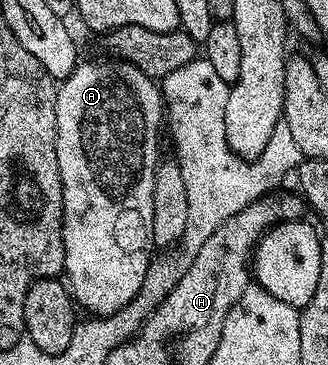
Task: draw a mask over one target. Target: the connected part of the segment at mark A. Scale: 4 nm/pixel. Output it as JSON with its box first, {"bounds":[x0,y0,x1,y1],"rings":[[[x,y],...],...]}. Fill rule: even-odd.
{"bounds":[56,60,166,316],"rings":[[[119,60],[107,61],[108,62],[81,61],[76,69],[72,71],[72,74],[59,83],[56,92],[56,159],[58,160],[60,179],[62,180],[62,208],[64,209],[64,274],[66,275],[66,285],[74,299],[75,305],[79,307],[81,311],[89,310],[87,313],[92,316],[107,316],[114,312],[118,312],[126,304],[130,304],[130,300],[134,300],[138,288],[142,288],[142,284],[146,280],[148,264],[153,261],[154,258],[154,247],[152,244],[152,229],[154,228],[154,176],[156,175],[157,166],[159,166],[162,161],[162,155],[160,155],[160,126],[162,130],[162,123],[166,118],[164,96],[161,87],[158,85],[157,79],[146,76],[146,72],[142,72],[138,67],[129,62],[122,62]]]}

